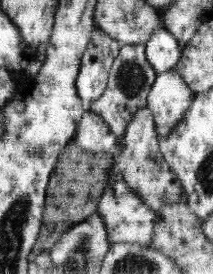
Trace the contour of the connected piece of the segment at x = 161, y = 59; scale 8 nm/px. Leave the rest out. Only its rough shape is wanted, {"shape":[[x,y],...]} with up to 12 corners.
{"shape":[[165,28],[145,42],[157,74],[172,70],[182,55],[179,41]]}

